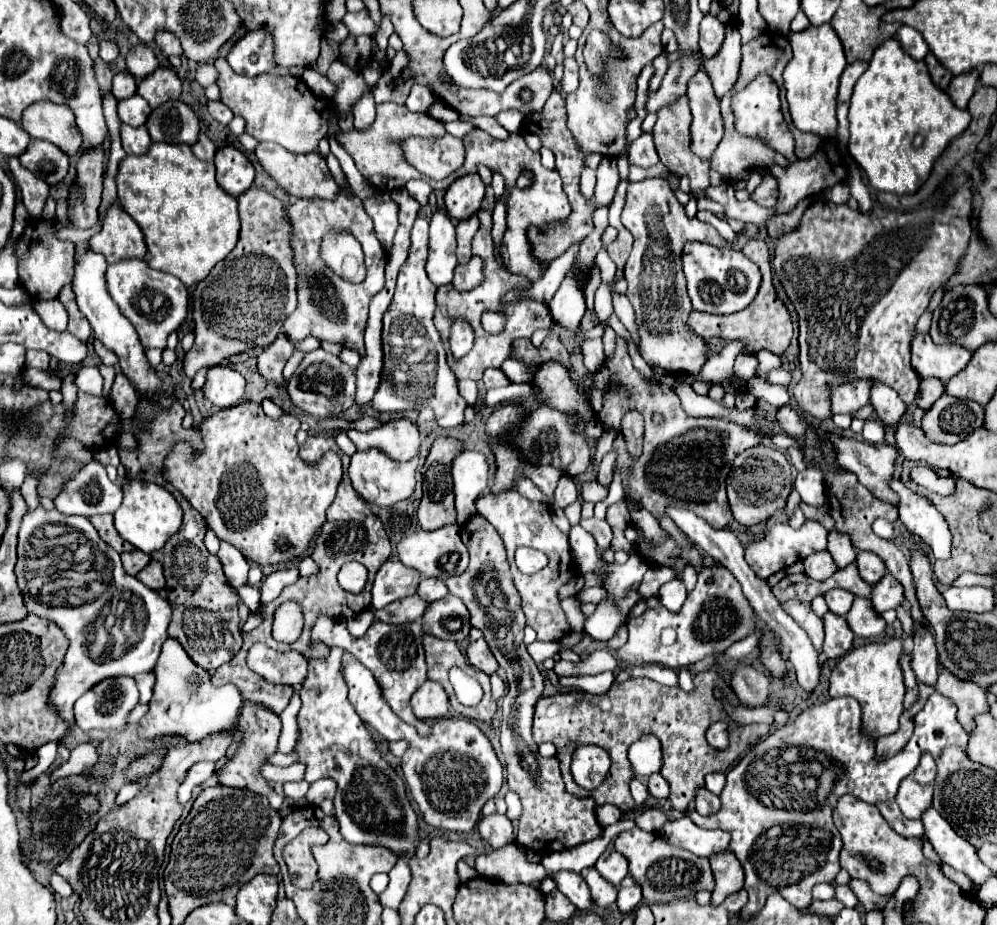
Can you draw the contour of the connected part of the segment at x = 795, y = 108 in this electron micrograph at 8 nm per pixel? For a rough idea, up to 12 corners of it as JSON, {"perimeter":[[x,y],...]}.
{"perimeter":[[830,24],[790,34],[792,122],[834,134],[846,66]]}

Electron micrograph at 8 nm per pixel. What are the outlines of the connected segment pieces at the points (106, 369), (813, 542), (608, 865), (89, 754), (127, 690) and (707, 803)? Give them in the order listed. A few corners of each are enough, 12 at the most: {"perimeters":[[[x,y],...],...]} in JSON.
{"perimeters":[[[100,364],[98,370],[104,376],[104,396],[108,398],[114,372],[112,366]],[[778,522],[746,546],[746,562],[768,578],[818,550],[828,530]],[[606,850],[594,868],[618,886],[628,874],[628,860]],[[91,743],[71,751],[66,763],[51,771],[53,783],[82,774],[98,762]],[[132,676],[104,678],[74,704],[82,730],[128,726],[138,704]],[[706,788],[696,792],[696,812],[710,816],[720,798]]]}

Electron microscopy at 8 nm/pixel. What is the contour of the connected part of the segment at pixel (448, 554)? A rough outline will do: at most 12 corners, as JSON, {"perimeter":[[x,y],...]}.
{"perimeter":[[460,526],[416,532],[400,562],[422,576],[450,578],[468,566]]}

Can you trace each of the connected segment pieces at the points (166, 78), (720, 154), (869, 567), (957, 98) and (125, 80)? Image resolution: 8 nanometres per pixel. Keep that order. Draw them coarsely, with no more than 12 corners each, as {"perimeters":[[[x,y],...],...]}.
{"perimeters":[[[158,68],[138,94],[152,106],[178,100],[182,82],[174,68]],[[732,94],[720,102],[724,138],[710,168],[726,180],[762,164],[788,166],[790,160],[744,138],[734,126]],[[858,552],[856,566],[868,584],[878,582],[886,570],[876,554]],[[978,70],[952,78],[946,92],[966,108],[978,86]],[[130,72],[112,80],[112,94],[118,100],[136,94],[136,80]]]}

